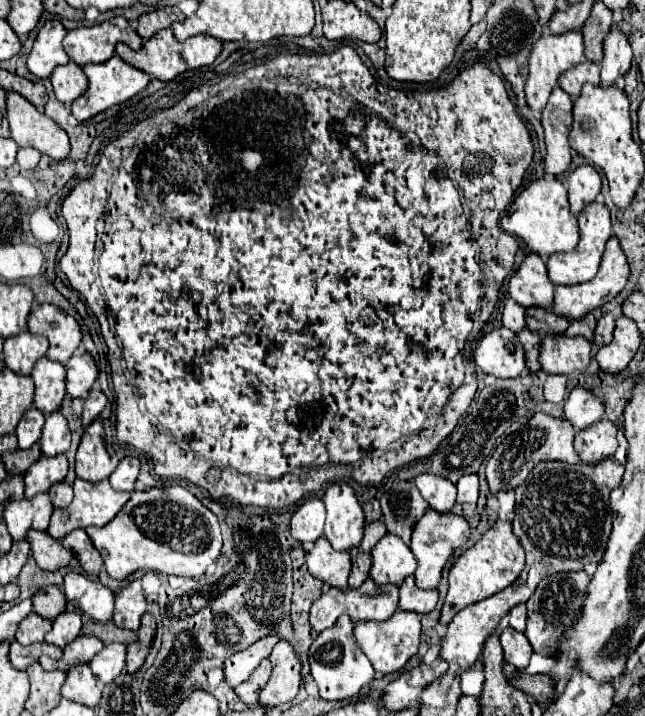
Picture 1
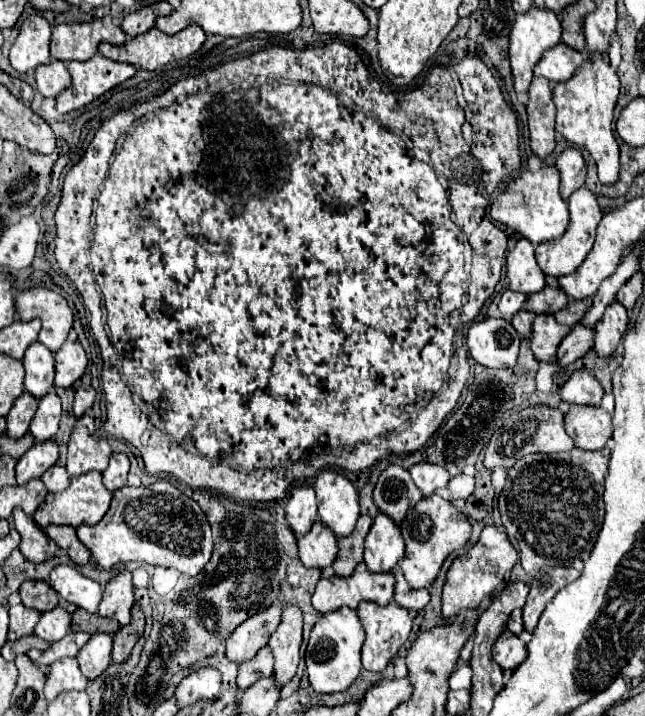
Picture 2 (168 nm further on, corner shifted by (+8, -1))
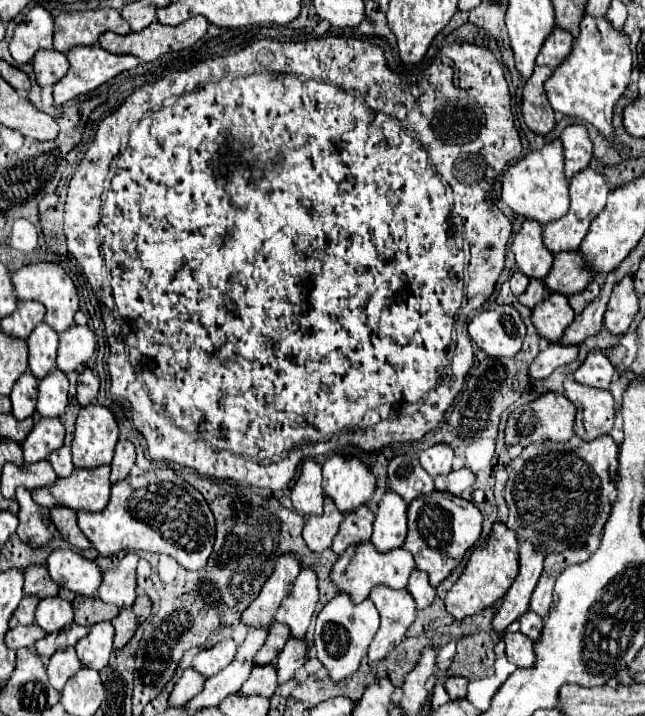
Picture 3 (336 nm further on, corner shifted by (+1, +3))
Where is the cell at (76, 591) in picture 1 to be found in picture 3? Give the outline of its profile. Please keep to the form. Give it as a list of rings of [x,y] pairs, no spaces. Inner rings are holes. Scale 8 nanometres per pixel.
[[[70,548],[52,550],[46,558],[46,570],[58,586],[82,596],[96,596],[96,590],[102,584],[102,572],[96,562]]]

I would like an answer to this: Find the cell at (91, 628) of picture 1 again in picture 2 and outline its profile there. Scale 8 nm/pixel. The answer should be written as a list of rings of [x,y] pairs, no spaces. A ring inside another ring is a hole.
[[[81,608],[73,614],[73,622],[71,628],[75,632],[89,632],[89,634],[97,634],[97,632],[107,632],[107,634],[115,634],[119,630],[117,620],[107,620],[101,618],[99,614],[85,614]]]

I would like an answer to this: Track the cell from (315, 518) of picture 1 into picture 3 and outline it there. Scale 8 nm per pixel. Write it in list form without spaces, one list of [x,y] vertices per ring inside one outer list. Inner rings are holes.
[[[306,460],[302,464],[302,470],[292,488],[290,500],[292,500],[294,508],[302,510],[306,516],[322,512],[322,502],[324,502],[322,472],[320,472],[320,464],[316,460]]]

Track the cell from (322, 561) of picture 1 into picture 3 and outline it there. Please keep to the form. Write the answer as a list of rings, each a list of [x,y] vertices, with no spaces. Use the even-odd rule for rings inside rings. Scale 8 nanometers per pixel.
[[[326,498],[324,512],[320,516],[308,516],[308,520],[304,524],[302,536],[308,544],[308,548],[314,552],[322,552],[322,550],[330,548],[342,520],[344,520],[342,512],[338,512],[338,508],[334,508],[334,502],[330,498]]]

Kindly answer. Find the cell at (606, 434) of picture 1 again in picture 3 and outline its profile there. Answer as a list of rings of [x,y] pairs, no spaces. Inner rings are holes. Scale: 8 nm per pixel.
[[[566,378],[564,394],[578,406],[574,432],[582,440],[594,440],[602,434],[610,434],[614,426],[614,400],[608,390],[590,388]]]

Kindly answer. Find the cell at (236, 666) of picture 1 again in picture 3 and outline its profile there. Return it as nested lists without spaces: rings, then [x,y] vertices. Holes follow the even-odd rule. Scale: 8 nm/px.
[[[294,554],[278,556],[278,564],[274,566],[272,576],[262,584],[262,592],[258,598],[242,612],[242,622],[248,626],[266,626],[274,620],[278,604],[282,596],[290,592],[290,584],[300,572],[300,562]]]

